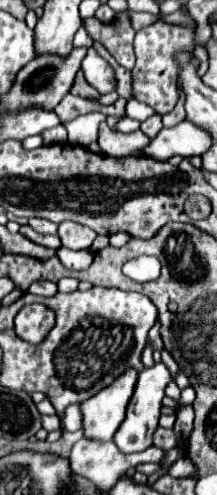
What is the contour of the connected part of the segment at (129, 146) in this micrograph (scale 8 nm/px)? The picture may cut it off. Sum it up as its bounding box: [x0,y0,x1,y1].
[98,121,151,156]

